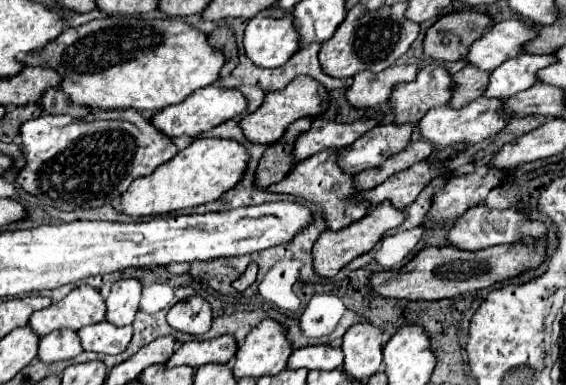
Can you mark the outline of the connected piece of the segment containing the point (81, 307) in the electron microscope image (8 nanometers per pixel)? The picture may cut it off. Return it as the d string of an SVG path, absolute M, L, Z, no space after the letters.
M80 285L72 289L62 301L52 303L42 311L36 311L30 317L30 327L34 329L34 333L42 337L62 327L78 331L86 325L104 321L104 317L106 317L106 303L100 291L90 285Z

